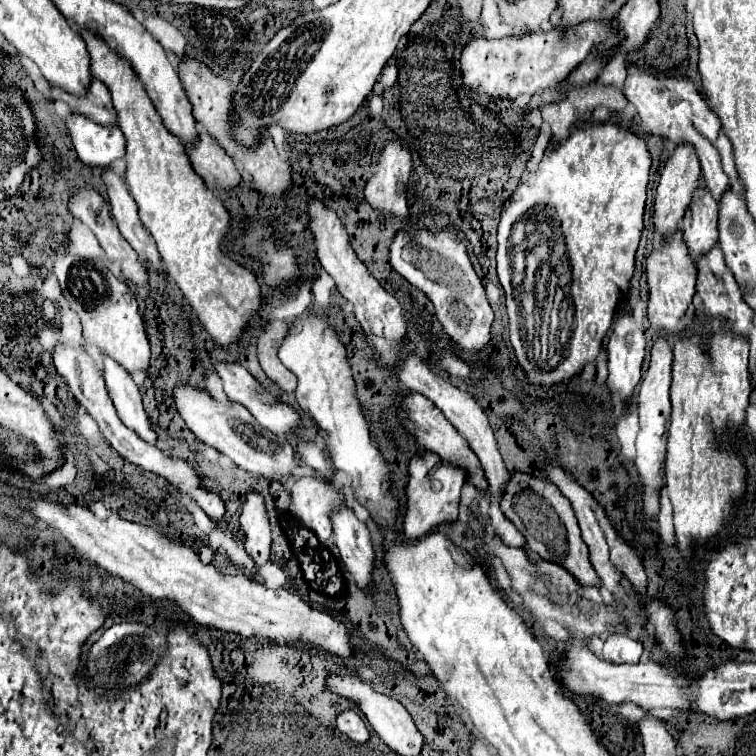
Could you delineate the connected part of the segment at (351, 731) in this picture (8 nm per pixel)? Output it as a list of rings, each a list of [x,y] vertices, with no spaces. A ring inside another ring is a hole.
[[[348,709],[338,715],[338,729],[356,743],[366,743],[370,739],[370,733],[368,733],[362,717],[354,709]]]

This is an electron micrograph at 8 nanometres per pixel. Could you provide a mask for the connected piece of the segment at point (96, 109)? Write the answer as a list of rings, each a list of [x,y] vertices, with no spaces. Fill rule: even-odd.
[[[94,77],[90,79],[90,87],[88,87],[86,95],[82,95],[82,97],[64,93],[64,89],[60,89],[60,87],[50,87],[50,93],[52,93],[52,99],[64,101],[74,113],[86,115],[100,125],[116,125],[116,113],[112,107],[110,91],[102,81],[98,81]]]

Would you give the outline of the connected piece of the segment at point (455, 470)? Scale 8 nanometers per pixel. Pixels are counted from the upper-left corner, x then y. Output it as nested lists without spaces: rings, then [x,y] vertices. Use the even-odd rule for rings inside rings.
[[[416,451],[410,459],[410,483],[406,487],[408,511],[404,515],[404,535],[408,539],[420,539],[422,535],[436,529],[440,523],[458,519],[460,491],[466,483],[466,469],[444,463],[432,451]]]

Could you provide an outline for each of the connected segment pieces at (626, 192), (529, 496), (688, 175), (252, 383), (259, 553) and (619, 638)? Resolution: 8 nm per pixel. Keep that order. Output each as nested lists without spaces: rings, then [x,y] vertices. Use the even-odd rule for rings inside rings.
[[[614,123],[602,125],[586,125],[570,133],[570,137],[556,147],[554,151],[546,153],[538,163],[538,169],[528,175],[524,183],[516,187],[508,201],[502,205],[502,217],[498,225],[498,279],[506,293],[506,307],[510,317],[510,343],[514,347],[516,359],[522,365],[524,373],[534,385],[554,385],[572,375],[580,373],[582,367],[594,361],[600,353],[602,339],[612,325],[614,311],[630,287],[630,277],[634,273],[634,253],[642,233],[642,215],[644,215],[644,201],[646,201],[646,185],[648,185],[648,171],[650,171],[650,153],[646,149],[644,139],[630,133],[624,127]],[[536,205],[546,205],[556,211],[560,221],[560,229],[566,241],[566,253],[572,265],[572,301],[562,301],[558,309],[558,321],[550,321],[548,329],[526,329],[520,309],[516,309],[516,301],[512,297],[512,267],[508,265],[508,245],[512,235],[512,225],[526,217]]]
[[[516,473],[504,491],[500,507],[504,515],[510,517],[510,521],[516,525],[516,529],[526,537],[528,549],[532,553],[540,555],[544,561],[556,561],[558,565],[564,565],[564,569],[568,569],[568,573],[572,573],[580,585],[592,585],[600,589],[600,579],[588,561],[588,547],[580,537],[580,527],[570,501],[554,483]]]
[[[680,143],[676,145],[676,149],[672,151],[672,155],[666,159],[666,167],[662,169],[660,175],[660,183],[656,189],[656,201],[654,201],[654,225],[658,229],[658,233],[666,235],[666,233],[676,233],[684,211],[688,209],[688,203],[692,201],[692,193],[696,189],[700,177],[700,163],[698,163],[698,155],[694,151],[692,145],[688,143]]]
[[[218,363],[216,365],[216,373],[220,375],[220,379],[224,383],[224,393],[228,395],[228,399],[244,405],[254,415],[254,419],[260,425],[264,425],[268,431],[272,431],[276,435],[284,435],[288,431],[296,431],[302,425],[298,413],[292,407],[288,407],[288,405],[272,399],[272,395],[264,387],[260,387],[258,381],[244,367],[240,367],[236,363]]]
[[[256,491],[246,493],[240,527],[246,533],[246,551],[254,557],[256,565],[262,565],[270,559],[270,521],[266,513],[264,497]]]
[[[616,633],[606,641],[602,649],[602,657],[606,661],[616,661],[616,663],[638,663],[642,651],[644,649],[638,641],[630,639],[626,633]]]

